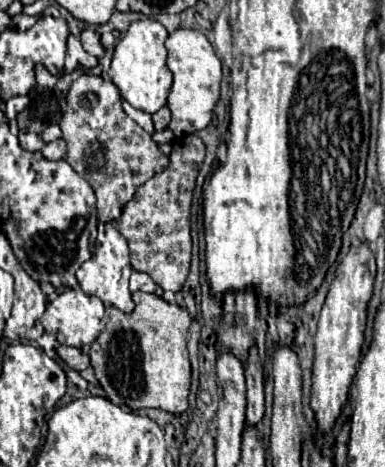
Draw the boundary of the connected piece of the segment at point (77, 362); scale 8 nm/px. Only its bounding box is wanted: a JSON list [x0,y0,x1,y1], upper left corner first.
[57,346,89,372]

